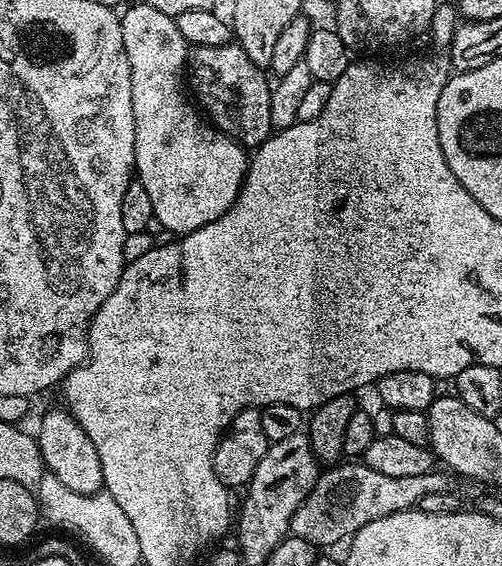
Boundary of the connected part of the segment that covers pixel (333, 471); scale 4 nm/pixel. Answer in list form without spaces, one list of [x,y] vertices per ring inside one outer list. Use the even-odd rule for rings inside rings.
[[[343,462],[331,466],[320,475],[313,490],[301,502],[291,519],[290,535],[305,538],[305,542],[316,546],[346,541],[369,522],[414,509],[425,498],[425,494],[455,492],[456,477],[450,471],[432,470],[425,474],[413,474],[409,478],[393,478],[381,474],[362,462]]]

